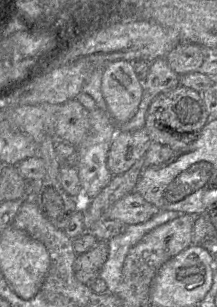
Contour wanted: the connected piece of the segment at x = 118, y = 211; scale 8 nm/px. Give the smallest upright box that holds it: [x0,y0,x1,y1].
[102,191,161,225]

